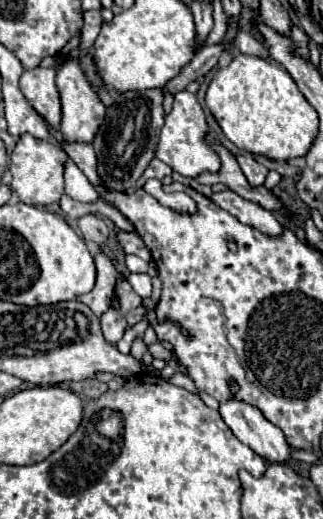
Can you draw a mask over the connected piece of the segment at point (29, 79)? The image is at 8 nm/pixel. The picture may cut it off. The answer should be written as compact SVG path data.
M33 68L25 70L19 80L25 100L35 108L47 124L59 128L61 122L61 100L55 86L55 68Z

